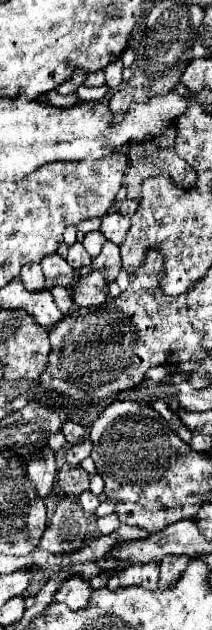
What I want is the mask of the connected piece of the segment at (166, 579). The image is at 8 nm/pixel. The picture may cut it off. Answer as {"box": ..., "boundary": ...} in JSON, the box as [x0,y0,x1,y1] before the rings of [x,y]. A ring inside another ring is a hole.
{"box":[159,556,189,588],"boundary":[[[167,556],[167,558],[163,558],[159,588],[169,588],[169,586],[177,584],[177,578],[181,578],[187,564],[189,564],[189,556]]]}

